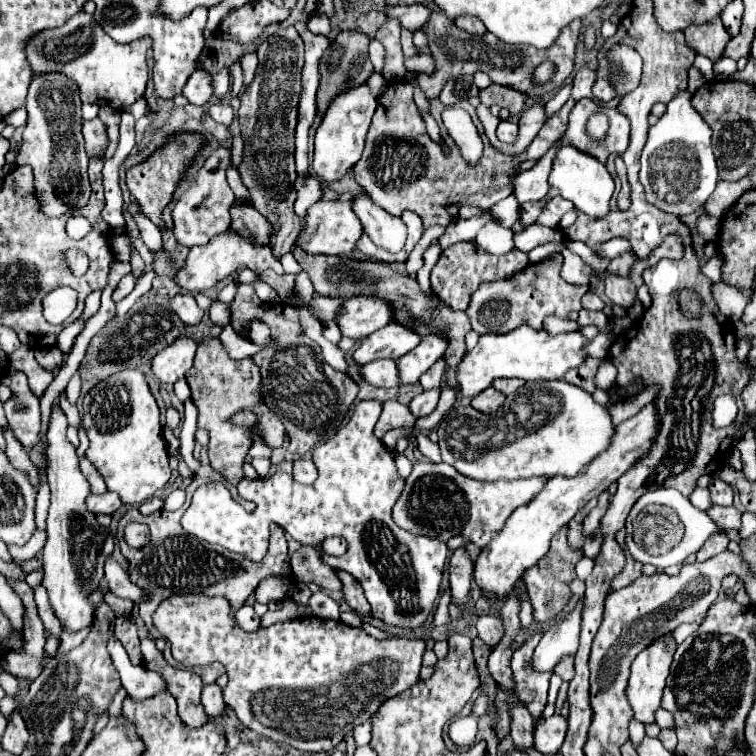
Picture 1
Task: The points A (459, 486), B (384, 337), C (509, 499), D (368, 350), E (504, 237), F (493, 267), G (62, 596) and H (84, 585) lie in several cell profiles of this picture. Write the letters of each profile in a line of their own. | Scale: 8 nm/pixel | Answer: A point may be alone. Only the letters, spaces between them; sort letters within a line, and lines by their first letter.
A C
B D
E
F
G H

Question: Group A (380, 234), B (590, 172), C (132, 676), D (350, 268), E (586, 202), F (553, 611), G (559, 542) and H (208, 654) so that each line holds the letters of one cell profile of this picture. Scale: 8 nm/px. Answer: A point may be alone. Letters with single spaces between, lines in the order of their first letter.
A
B E
C
D
F G
H

